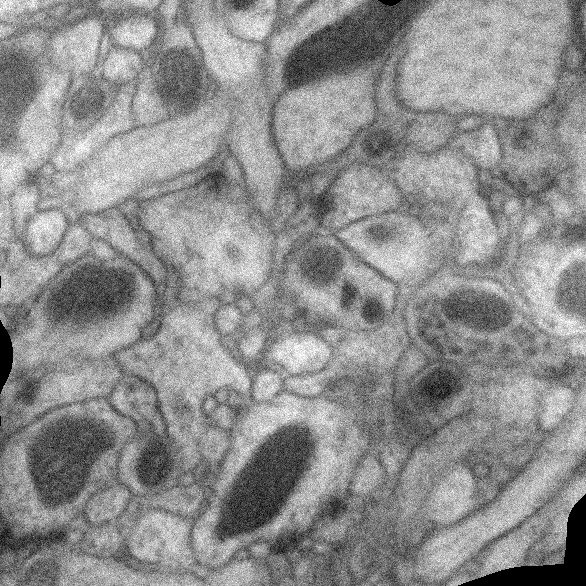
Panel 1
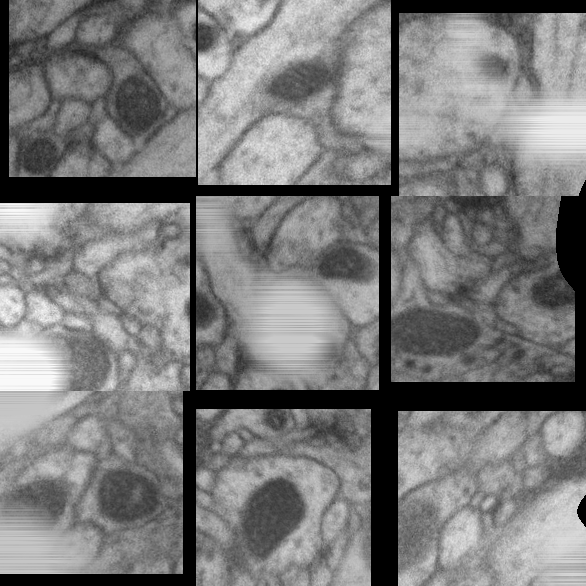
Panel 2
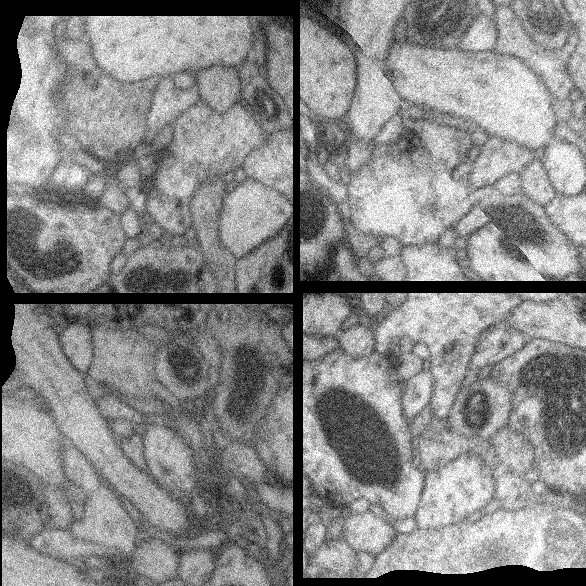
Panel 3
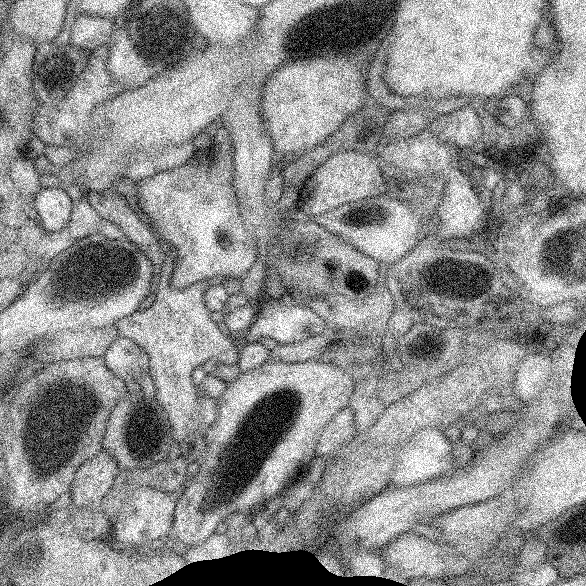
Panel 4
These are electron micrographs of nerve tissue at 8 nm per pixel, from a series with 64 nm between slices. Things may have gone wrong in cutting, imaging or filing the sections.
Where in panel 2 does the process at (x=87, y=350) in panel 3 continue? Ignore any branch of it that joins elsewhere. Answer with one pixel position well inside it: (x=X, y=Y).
(x=564, y=432)

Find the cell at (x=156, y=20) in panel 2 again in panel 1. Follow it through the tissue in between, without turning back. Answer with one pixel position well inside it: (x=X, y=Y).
(x=238, y=68)

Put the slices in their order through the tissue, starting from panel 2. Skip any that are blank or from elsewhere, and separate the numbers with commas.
2, 4, 1, 3

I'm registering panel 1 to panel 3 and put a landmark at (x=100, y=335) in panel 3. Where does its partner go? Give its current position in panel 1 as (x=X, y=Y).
(x=526, y=385)

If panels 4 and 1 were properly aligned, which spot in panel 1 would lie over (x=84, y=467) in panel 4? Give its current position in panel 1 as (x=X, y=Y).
(x=97, y=494)

